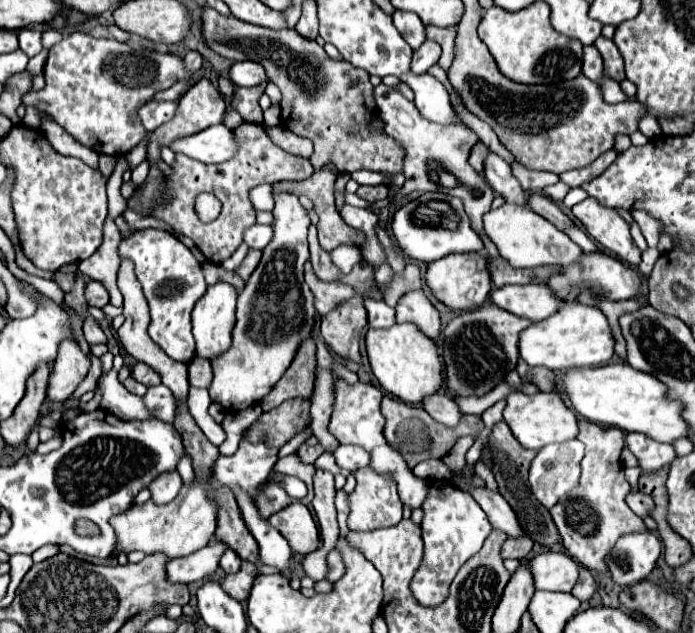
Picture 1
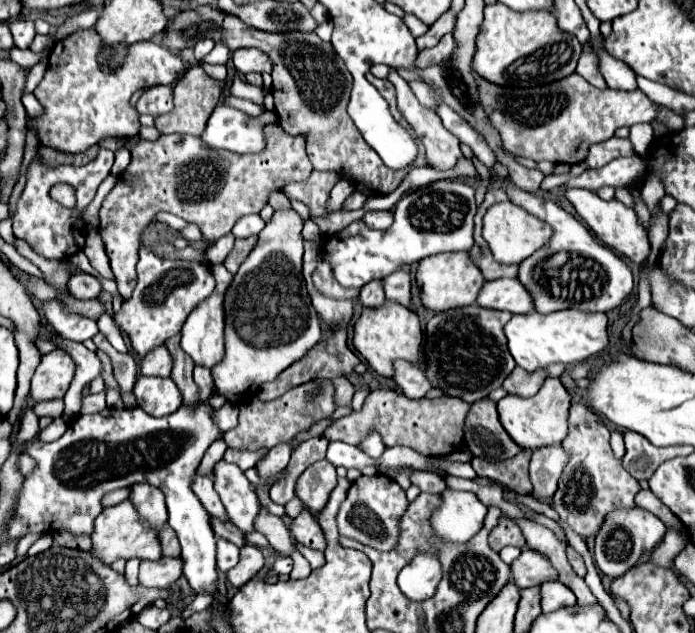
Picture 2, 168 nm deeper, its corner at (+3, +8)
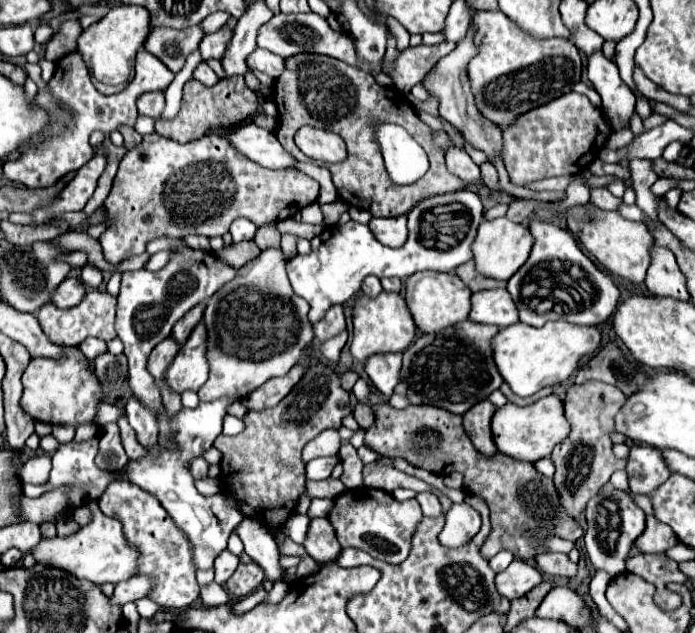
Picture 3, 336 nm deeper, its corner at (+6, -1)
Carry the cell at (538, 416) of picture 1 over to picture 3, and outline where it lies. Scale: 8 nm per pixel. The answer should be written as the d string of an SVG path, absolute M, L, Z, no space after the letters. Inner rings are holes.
M551 394L547 398L537 400L531 406L517 406L517 404L505 404L497 408L491 428L493 428L493 440L497 444L497 450L517 458L517 460L527 460L527 462L537 462L541 458L551 456L553 446L557 442L565 442L569 436L569 422L565 418L565 408L563 400L557 394Z

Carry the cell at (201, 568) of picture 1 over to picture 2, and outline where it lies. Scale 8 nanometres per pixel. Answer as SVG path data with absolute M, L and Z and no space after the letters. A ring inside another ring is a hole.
M164 557L158 561L142 561L138 571L138 581L144 587L152 589L166 589L182 575L180 559Z

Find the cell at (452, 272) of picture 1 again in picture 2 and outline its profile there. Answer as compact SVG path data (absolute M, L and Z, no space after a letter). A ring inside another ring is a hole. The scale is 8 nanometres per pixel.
M440 253L418 263L416 285L420 287L422 305L430 311L440 313L440 311L472 305L480 293L480 287L484 285L484 277L480 269L472 265L472 259L468 257L468 253Z

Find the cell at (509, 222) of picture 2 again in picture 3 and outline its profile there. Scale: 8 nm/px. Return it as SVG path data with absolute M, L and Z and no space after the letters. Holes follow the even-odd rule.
M507 216L495 220L483 220L477 230L477 238L473 242L473 258L477 264L477 272L497 280L509 280L525 264L531 248L533 248L533 236L525 224L517 224Z

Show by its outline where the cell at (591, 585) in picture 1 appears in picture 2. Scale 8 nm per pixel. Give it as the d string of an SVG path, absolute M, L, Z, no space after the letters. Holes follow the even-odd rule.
M570 545L566 547L566 555L568 555L568 561L570 561L570 565L574 567L574 571L576 571L580 577L584 577L584 575L586 575L586 565L584 565L582 555L580 555L580 553L576 553Z

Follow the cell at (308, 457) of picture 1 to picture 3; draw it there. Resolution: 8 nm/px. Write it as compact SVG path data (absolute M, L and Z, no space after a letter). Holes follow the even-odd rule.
M375 404L371 408L375 412L375 424L365 434L367 448L389 458L403 458L417 468L425 468L439 476L461 472L465 474L463 488L469 494L485 498L491 508L491 534L481 546L483 558L491 560L501 550L509 550L515 558L521 560L535 558L539 554L539 548L527 536L529 530L543 532L543 536L555 534L571 542L579 540L579 536L583 534L581 526L575 520L567 518L565 510L561 508L553 480L543 478L529 462L515 460L505 454L497 454L495 458L481 456L471 446L459 414L435 406L409 406L397 410L389 404ZM425 432L431 432L431 444L421 446L419 442L415 442L415 438L417 434Z

